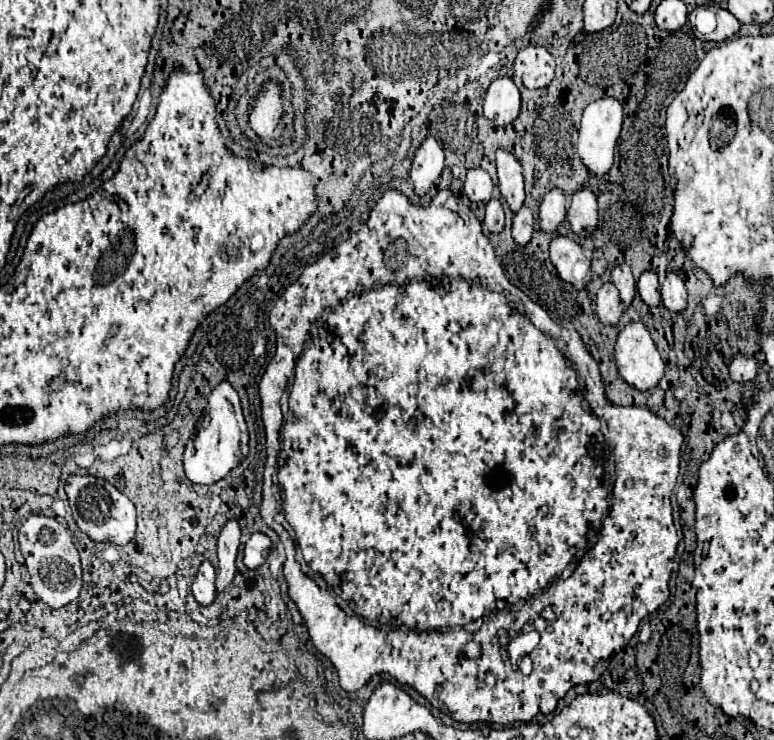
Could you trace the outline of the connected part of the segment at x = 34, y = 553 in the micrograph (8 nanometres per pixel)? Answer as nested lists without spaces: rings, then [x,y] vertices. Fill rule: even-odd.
[[[32,515],[18,531],[20,551],[26,559],[28,573],[32,577],[32,589],[40,601],[50,609],[60,609],[68,603],[74,603],[82,589],[82,567],[78,551],[72,543],[72,533],[68,527],[58,523],[52,517]]]

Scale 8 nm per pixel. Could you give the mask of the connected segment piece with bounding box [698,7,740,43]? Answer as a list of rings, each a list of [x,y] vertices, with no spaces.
[[[718,7],[716,9],[716,19],[718,19],[718,25],[716,25],[716,29],[712,33],[698,35],[702,41],[716,41],[716,43],[720,43],[720,41],[726,41],[726,39],[730,39],[730,37],[734,37],[738,33],[740,21],[728,9]]]

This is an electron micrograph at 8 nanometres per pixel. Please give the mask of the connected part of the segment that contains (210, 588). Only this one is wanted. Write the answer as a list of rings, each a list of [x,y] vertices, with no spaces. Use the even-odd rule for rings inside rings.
[[[204,561],[200,565],[200,569],[198,569],[198,575],[196,575],[194,583],[192,583],[194,599],[200,605],[206,605],[206,607],[212,605],[212,601],[216,597],[216,585],[214,585],[214,581],[216,581],[216,571],[214,571],[214,567],[208,561]]]

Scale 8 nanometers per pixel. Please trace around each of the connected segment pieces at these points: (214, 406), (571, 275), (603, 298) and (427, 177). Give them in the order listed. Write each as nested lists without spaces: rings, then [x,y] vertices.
[[[222,381],[210,393],[206,411],[210,415],[210,425],[204,427],[204,429],[198,429],[190,437],[190,441],[186,445],[186,453],[184,453],[186,477],[192,483],[198,483],[198,485],[212,485],[212,483],[224,479],[248,455],[246,421],[244,421],[244,415],[242,415],[238,393],[228,381]]]
[[[556,235],[550,243],[550,261],[554,263],[562,281],[572,283],[576,289],[584,289],[588,285],[592,277],[590,261],[576,241]]]
[[[604,283],[596,295],[596,315],[602,325],[618,325],[624,307],[614,283]]]
[[[426,137],[420,149],[416,151],[410,169],[414,193],[424,197],[436,185],[442,169],[444,169],[444,151],[434,137]]]

